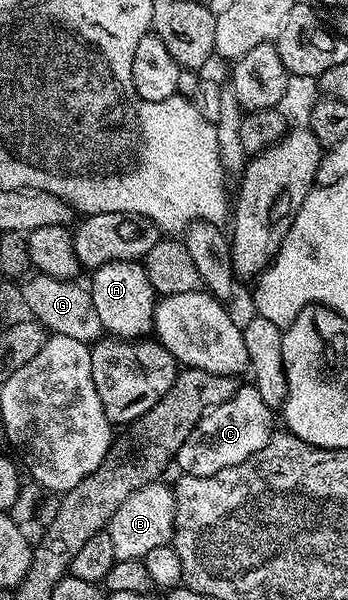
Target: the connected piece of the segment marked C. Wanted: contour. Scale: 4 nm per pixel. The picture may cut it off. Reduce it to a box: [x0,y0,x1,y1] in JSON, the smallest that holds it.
[175,383,274,477]

